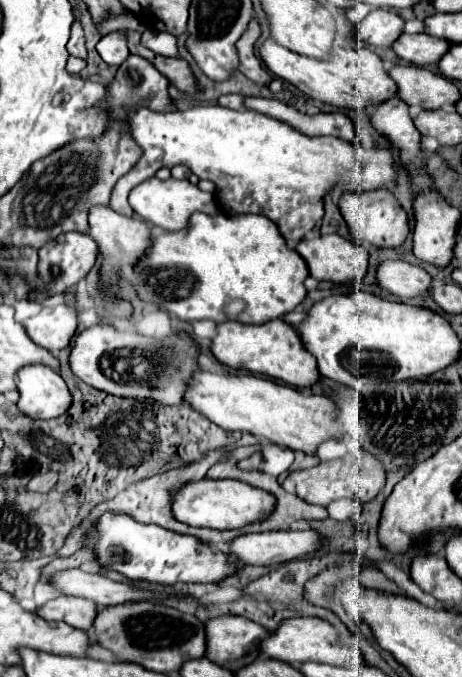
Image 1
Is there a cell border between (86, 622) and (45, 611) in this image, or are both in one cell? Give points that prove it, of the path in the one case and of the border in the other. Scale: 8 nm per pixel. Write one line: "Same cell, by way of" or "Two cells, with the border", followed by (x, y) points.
Same cell, by way of (77, 617), (62, 609)

